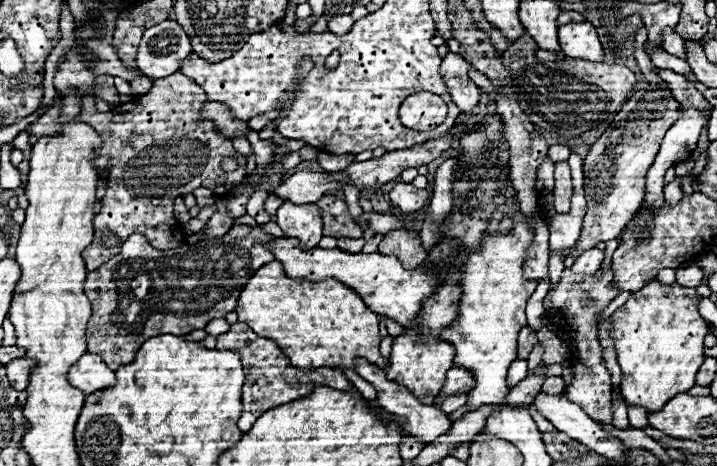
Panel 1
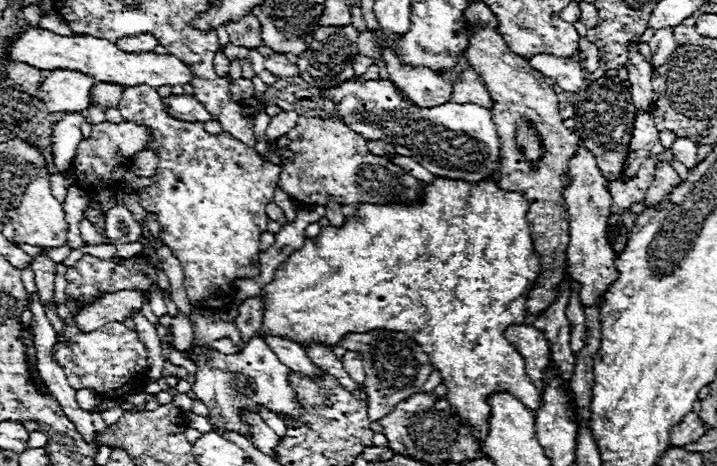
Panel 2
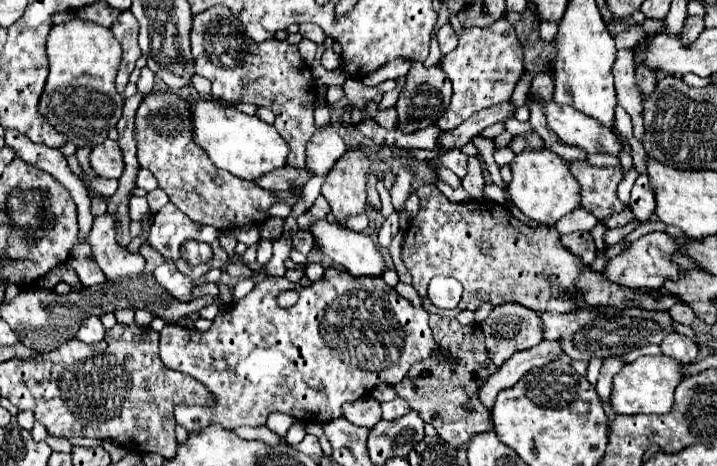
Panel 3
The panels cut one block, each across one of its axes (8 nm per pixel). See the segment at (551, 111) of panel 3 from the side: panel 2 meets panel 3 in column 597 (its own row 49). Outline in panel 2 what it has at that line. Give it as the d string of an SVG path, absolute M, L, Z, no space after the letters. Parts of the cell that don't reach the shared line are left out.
M136 34L136 36L120 38L116 46L124 52L152 52L158 46L158 42L152 34Z

